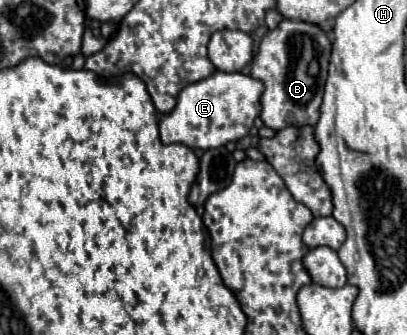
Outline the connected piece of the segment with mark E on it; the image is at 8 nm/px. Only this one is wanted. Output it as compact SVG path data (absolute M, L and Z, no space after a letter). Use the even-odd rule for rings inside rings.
M216 71L214 75L184 87L178 95L178 103L170 115L160 117L162 141L184 143L190 149L216 149L230 141L240 141L248 135L254 125L256 115L260 115L260 95L264 85L260 79L254 79L246 73L224 73Z

